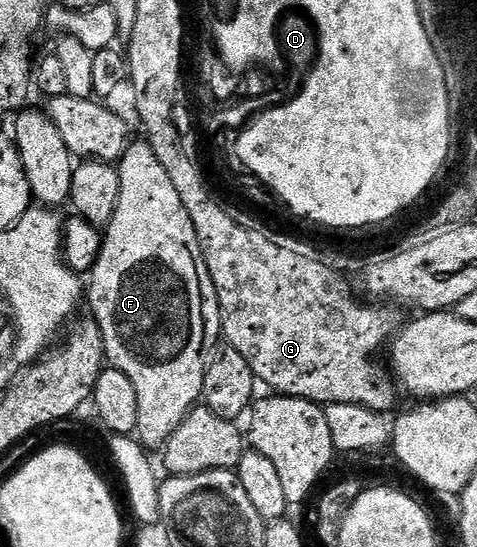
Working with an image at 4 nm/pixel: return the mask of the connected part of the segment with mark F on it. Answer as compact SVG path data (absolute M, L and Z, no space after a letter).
M130 141L125 154L119 159L117 166L119 204L115 204L115 212L111 216L109 225L104 227L101 251L98 254L97 263L94 264L87 278L87 306L89 302L90 308L93 309L90 310L91 317L99 324L99 332L103 332L103 344L108 365L123 372L135 386L135 393L138 396L136 437L146 448L152 448L152 446L161 448L171 436L171 432L175 432L175 428L189 415L189 411L202 401L205 370L209 366L210 355L213 353L214 347L218 345L219 339L222 337L221 309L215 292L215 284L211 280L211 272L207 272L205 257L201 251L199 240L195 236L195 226L191 224L191 216L187 216L187 208L183 208L183 200L179 200L179 192L175 192L175 184L171 184L171 176L167 176L167 168L163 168L163 164L159 164L159 156L155 156L148 141L140 141Z

